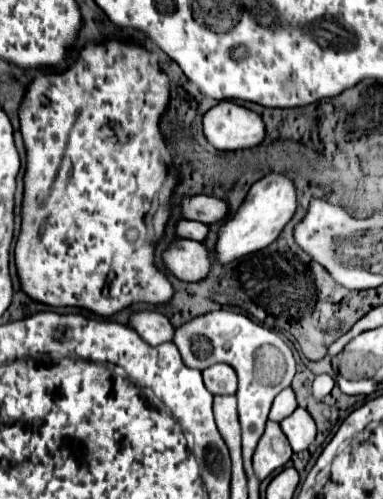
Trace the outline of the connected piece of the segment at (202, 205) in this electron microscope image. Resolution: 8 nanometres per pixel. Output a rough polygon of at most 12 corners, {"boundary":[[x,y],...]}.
{"boundary":[[184,195],[184,219],[216,223],[228,205],[208,195]]}

